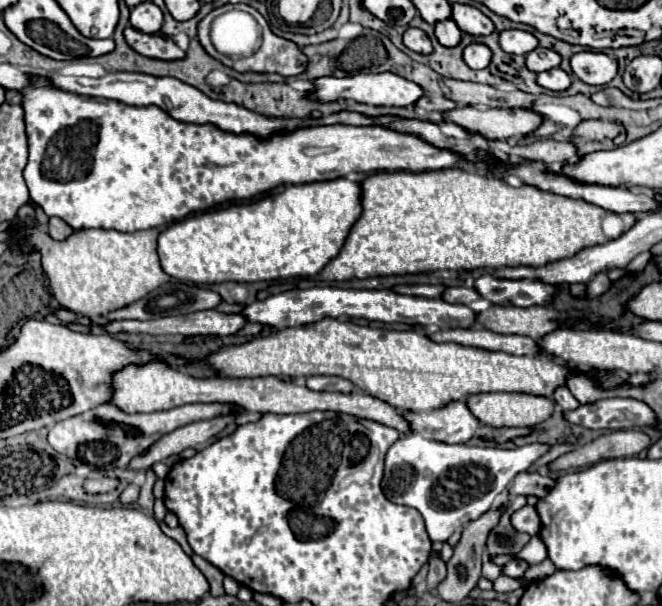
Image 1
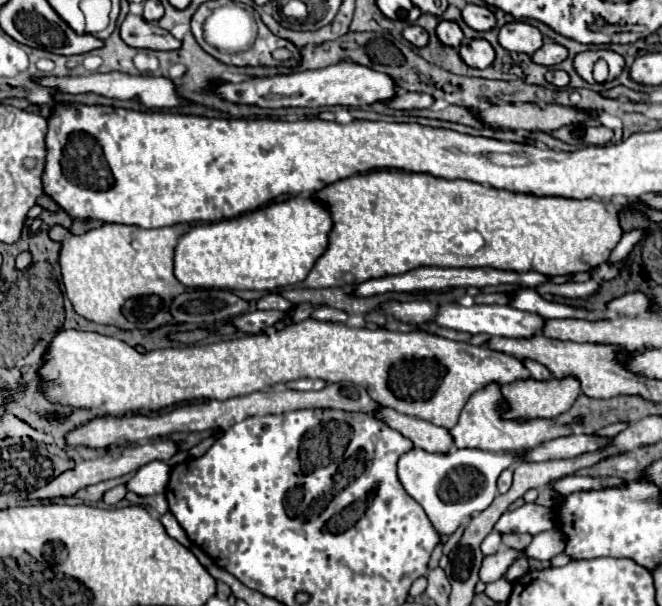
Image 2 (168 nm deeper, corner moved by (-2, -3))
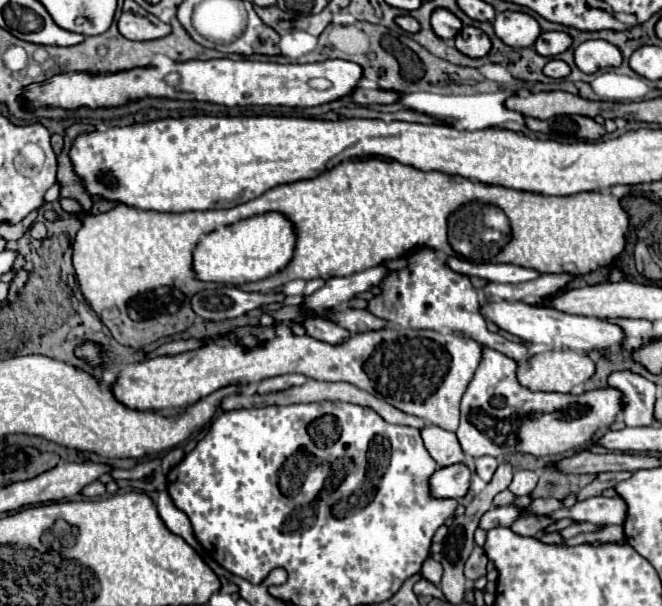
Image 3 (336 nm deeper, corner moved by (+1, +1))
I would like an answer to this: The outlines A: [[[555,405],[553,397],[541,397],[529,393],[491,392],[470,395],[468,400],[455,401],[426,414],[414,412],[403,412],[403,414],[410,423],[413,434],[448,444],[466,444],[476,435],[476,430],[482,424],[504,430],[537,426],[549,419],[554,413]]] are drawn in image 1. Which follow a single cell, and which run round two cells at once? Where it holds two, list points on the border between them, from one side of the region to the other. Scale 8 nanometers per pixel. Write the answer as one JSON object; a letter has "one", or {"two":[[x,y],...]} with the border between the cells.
{"A":{"two":[[467,400],[467,407],[483,423]]}}

